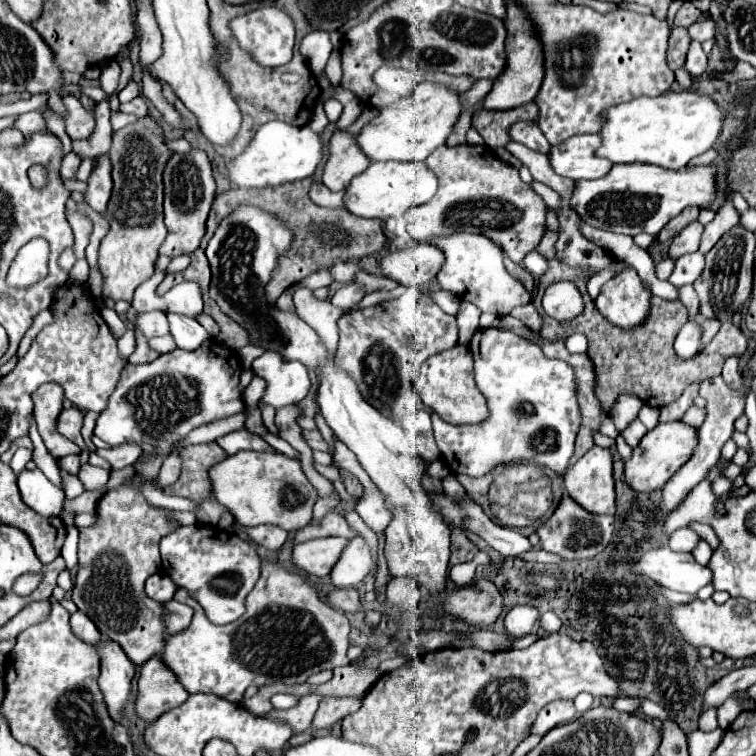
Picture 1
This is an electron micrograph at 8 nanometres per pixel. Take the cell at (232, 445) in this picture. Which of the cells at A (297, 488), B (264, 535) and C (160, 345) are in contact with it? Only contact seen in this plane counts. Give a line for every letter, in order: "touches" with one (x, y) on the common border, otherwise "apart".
A: touches (250, 449)
B: apart
C: apart

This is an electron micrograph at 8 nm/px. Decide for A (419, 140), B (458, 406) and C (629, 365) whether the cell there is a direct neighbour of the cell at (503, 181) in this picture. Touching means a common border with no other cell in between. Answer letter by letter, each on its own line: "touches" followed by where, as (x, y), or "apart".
A: touches (434, 151)
B: apart
C: touches (541, 237)

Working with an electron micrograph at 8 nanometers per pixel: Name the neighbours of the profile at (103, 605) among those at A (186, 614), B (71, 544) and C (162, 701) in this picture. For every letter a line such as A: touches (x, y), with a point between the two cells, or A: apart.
A: touches (164, 619)
B: touches (78, 547)
C: touches (149, 658)

